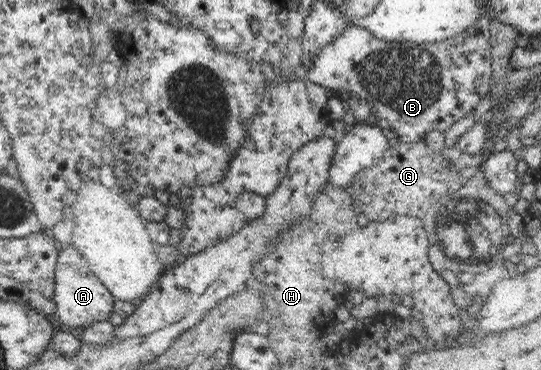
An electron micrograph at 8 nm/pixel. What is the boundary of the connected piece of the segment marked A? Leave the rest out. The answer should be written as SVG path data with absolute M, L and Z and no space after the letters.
M63 242L63 248L57 257L55 267L55 291L53 294L57 317L63 327L86 328L94 321L115 320L112 309L116 299L110 291L95 277L81 253L68 248Z

